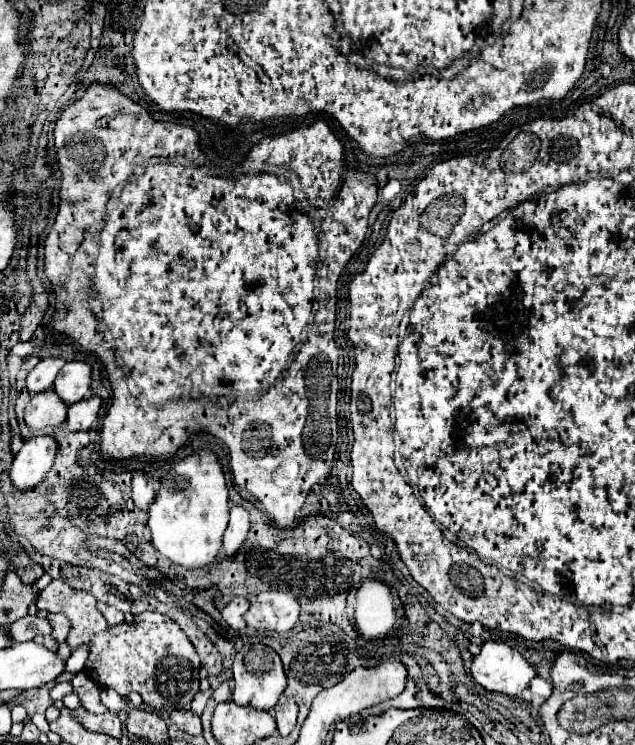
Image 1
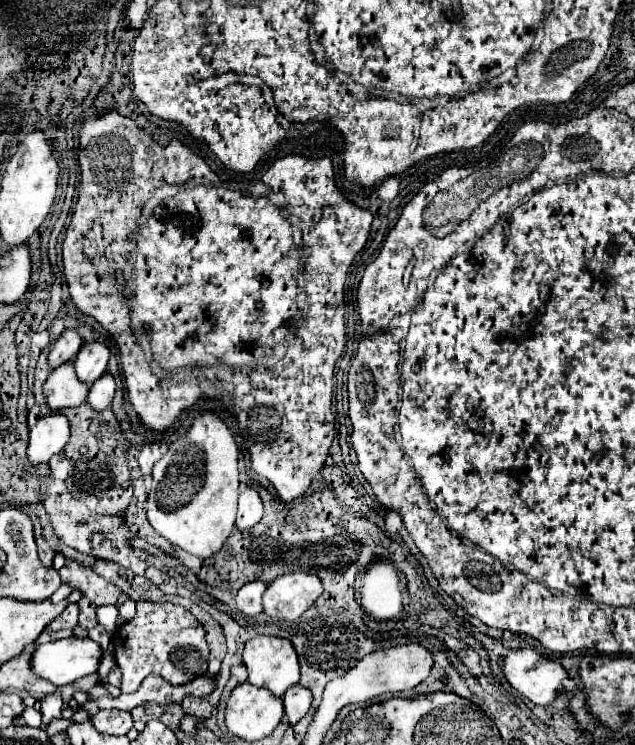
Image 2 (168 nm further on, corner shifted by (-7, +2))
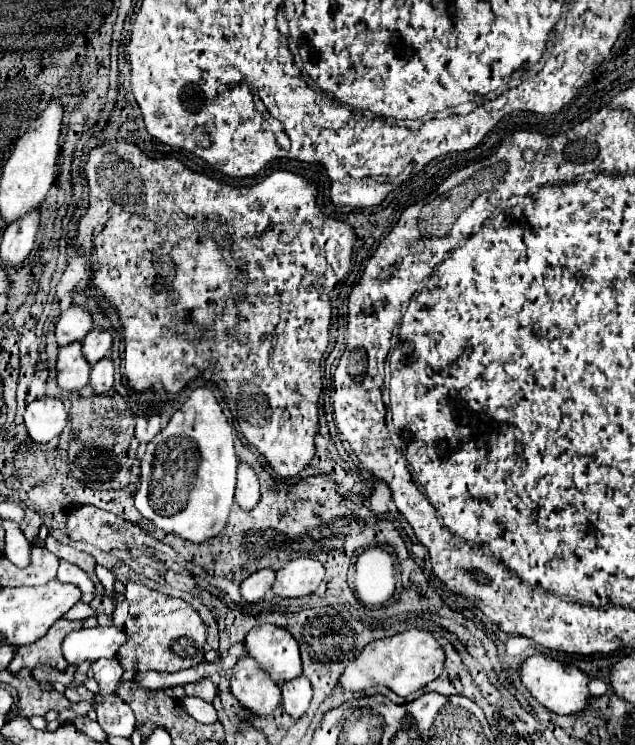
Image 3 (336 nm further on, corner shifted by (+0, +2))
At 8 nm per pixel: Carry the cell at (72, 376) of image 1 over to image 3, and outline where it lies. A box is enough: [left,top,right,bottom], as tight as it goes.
[81,328,111,366]

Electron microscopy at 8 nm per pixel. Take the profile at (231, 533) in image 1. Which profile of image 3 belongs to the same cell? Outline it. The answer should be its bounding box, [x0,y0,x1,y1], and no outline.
[235,464,259,510]

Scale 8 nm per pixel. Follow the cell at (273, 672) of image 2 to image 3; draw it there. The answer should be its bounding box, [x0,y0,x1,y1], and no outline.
[245,624,301,684]

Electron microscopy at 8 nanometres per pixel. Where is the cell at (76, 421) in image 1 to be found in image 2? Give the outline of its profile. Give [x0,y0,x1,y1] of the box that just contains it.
[86,372,116,412]

